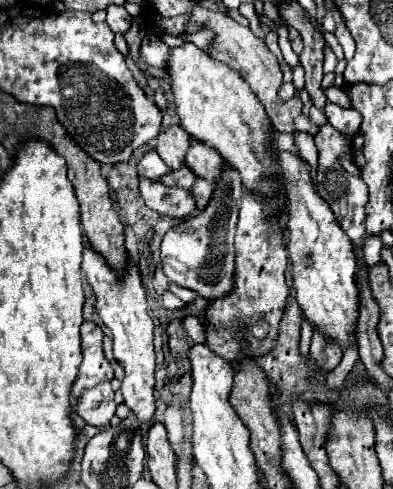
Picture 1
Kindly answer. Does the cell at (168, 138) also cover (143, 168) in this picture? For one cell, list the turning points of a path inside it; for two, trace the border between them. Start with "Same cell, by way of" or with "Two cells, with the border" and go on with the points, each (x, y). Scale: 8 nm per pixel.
Two cells, with the border (151, 147), (158, 153), (158, 156), (160, 156), (160, 158), (163, 160), (163, 163), (166, 166), (168, 166), (168, 168), (171, 169), (172, 172)

